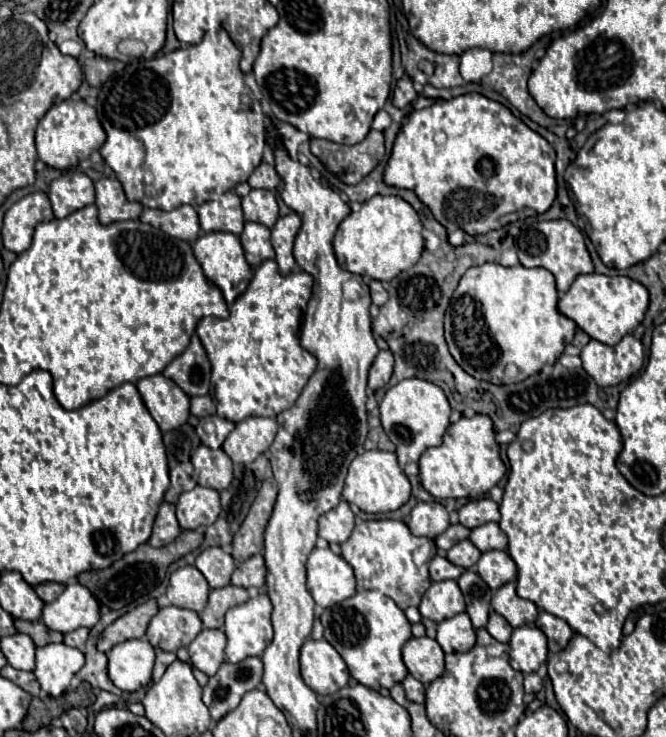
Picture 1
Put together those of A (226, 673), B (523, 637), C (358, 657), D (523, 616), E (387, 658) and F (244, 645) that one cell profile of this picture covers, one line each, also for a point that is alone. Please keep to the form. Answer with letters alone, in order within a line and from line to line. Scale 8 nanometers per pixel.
A
B
C E
D
F

